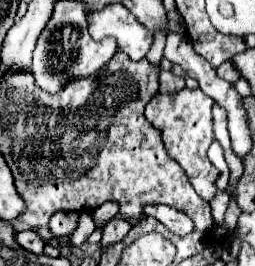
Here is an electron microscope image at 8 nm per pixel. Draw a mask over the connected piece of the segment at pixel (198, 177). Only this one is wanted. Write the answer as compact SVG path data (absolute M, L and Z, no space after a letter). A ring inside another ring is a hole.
M184 88L174 96L156 94L146 106L146 120L162 134L162 142L168 156L174 158L184 168L186 176L190 178L192 188L198 192L198 196L204 202L212 202L212 198L218 194L216 180L220 178L220 170L206 156L208 146L214 140L212 106L214 106L214 100L208 98L200 88L196 90Z

